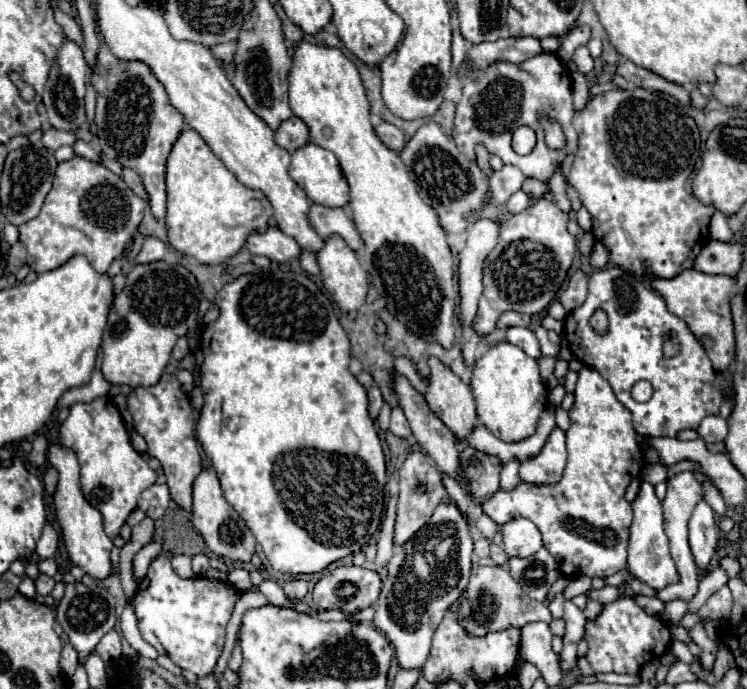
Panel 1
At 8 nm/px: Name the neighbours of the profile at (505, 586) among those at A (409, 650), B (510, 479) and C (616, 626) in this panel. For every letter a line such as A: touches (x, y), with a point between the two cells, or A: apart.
A: touches (468, 581)
B: apart
C: apart

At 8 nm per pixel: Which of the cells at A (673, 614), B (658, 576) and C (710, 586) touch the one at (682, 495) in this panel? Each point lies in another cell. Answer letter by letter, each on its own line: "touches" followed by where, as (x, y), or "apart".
A: touches (677, 597)
B: touches (669, 551)
C: touches (696, 590)

